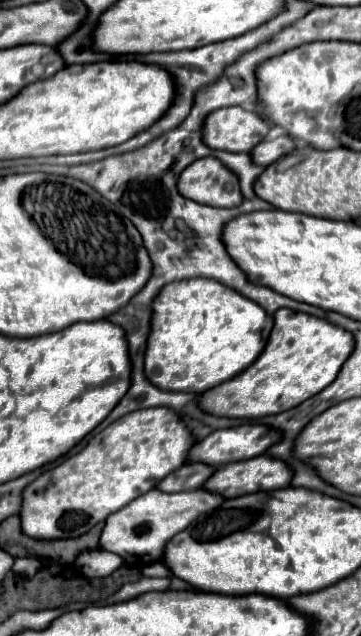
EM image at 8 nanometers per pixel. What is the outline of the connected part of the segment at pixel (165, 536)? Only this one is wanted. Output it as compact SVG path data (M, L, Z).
M205 488L189 490L189 492L161 492L161 490L149 490L149 494L143 494L141 498L135 498L129 502L129 506L117 510L111 514L105 522L103 534L101 534L101 548L115 552L125 558L125 562L133 566L145 566L159 562L165 554L167 542L185 530L193 520L197 520L201 514L215 510L221 506L225 498L221 494L209 492Z

